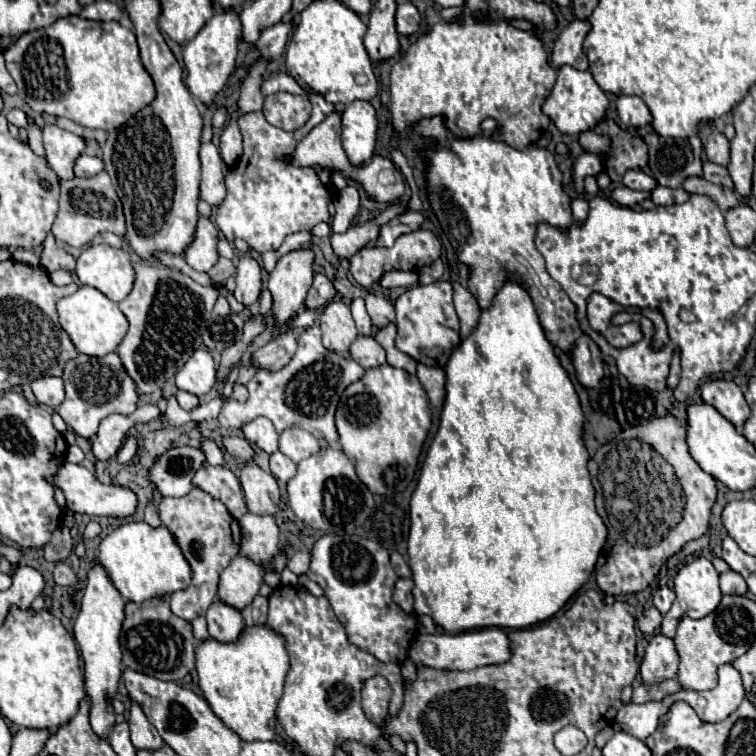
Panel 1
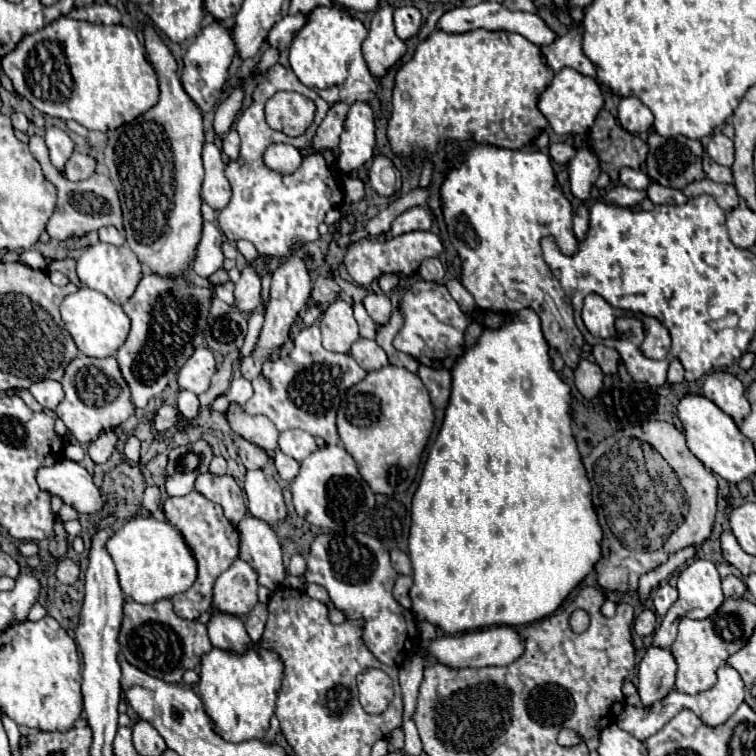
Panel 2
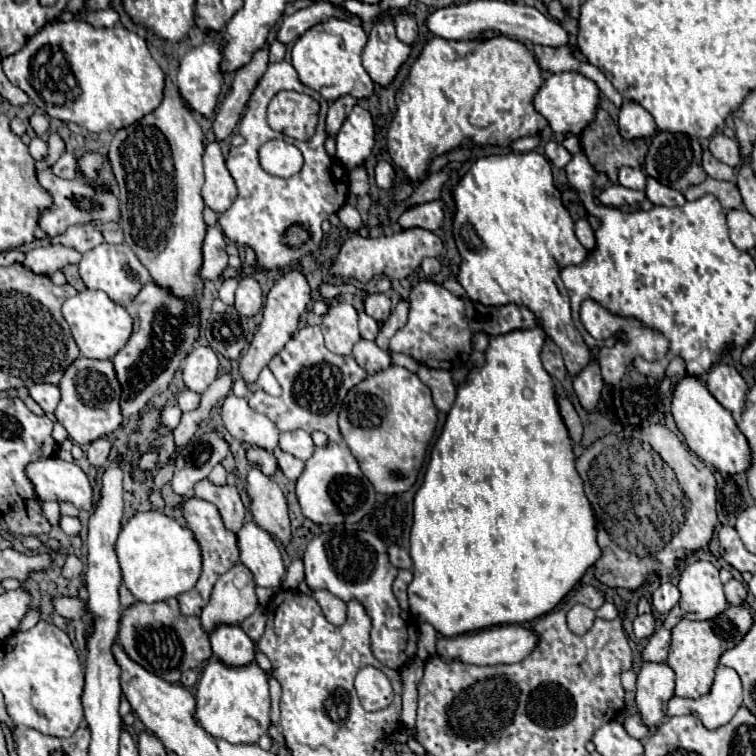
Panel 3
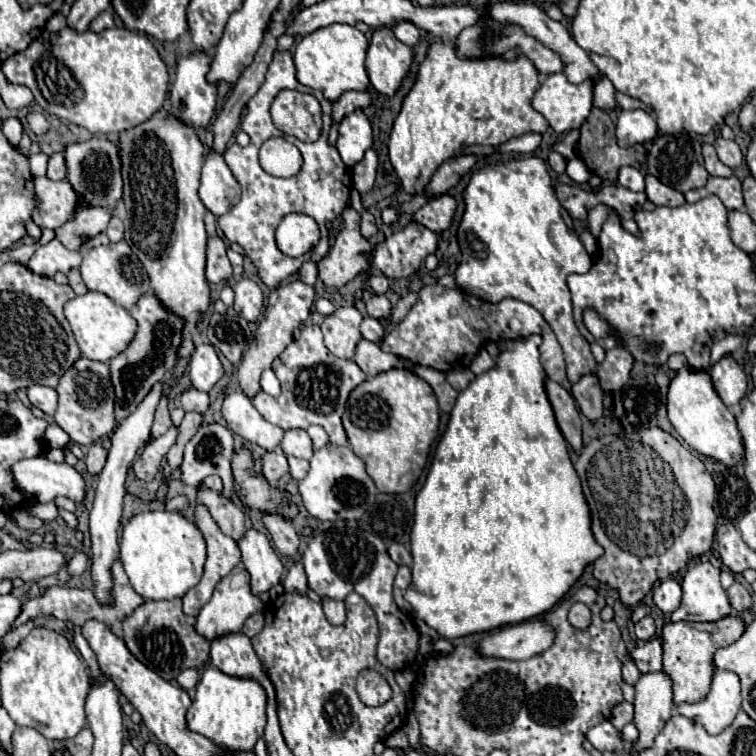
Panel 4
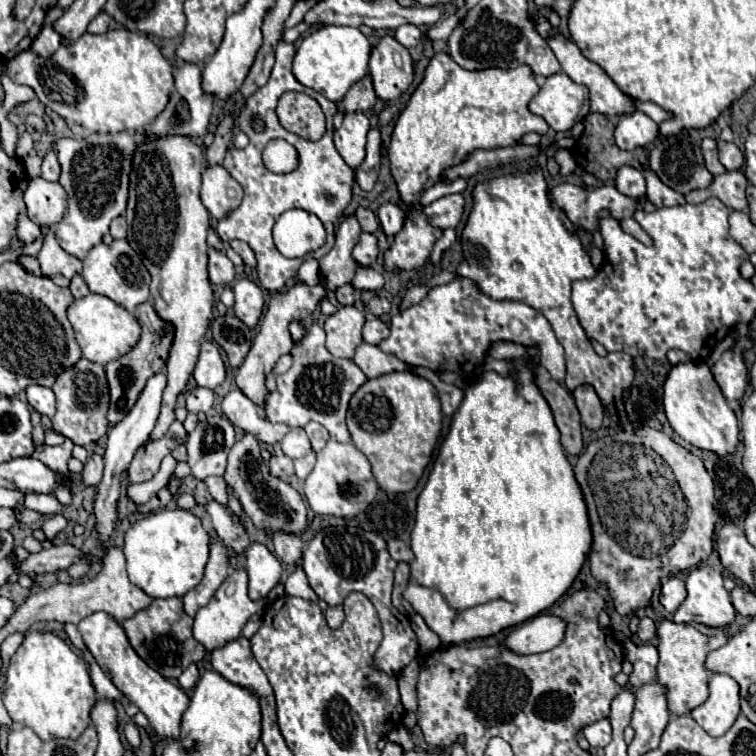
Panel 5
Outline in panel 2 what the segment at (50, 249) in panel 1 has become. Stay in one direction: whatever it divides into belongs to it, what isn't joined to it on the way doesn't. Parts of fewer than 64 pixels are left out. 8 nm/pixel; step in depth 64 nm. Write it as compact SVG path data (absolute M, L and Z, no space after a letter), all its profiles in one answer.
M74 258L54 260L52 266L50 266L50 270L60 270L62 274L68 276L68 280L70 280L74 286L78 286L78 288L82 286L82 282L80 282L80 278L78 278L78 274L76 274L76 262L74 262Z

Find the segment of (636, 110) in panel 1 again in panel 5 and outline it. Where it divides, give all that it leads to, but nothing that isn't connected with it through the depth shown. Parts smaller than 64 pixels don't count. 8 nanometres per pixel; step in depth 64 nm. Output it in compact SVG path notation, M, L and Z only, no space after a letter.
M634 112L630 116L622 116L614 130L616 144L622 150L648 146L656 140L656 136L658 136L658 124L652 118L648 118L644 112Z

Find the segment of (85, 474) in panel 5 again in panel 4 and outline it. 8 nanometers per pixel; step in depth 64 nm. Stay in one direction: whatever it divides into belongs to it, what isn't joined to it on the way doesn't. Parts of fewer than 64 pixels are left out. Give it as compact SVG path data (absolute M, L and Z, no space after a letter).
M94 444L86 454L86 468L90 476L98 476L106 464L106 450L100 444Z

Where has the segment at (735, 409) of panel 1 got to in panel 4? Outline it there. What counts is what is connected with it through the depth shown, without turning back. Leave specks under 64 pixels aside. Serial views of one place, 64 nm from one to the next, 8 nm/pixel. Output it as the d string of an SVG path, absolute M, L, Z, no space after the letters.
M724 356L720 362L716 362L710 370L710 376L712 376L718 396L722 398L722 402L726 406L738 404L742 400L742 396L746 394L748 378L746 378L742 366L732 356Z

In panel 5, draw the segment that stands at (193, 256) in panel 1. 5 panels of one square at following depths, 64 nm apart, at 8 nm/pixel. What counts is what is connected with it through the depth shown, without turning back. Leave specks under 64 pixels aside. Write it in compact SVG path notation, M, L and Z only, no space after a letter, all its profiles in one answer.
M210 248L208 252L210 262L208 262L208 274L212 284L230 284L234 280L234 264L226 258L226 254L220 254L218 250Z

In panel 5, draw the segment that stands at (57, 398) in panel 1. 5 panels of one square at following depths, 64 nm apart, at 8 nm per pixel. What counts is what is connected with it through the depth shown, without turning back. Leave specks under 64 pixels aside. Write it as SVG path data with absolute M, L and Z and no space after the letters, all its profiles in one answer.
M28 386L26 394L28 394L28 404L36 412L40 412L40 414L44 414L48 418L54 416L56 398L54 398L54 392L50 388L46 388L46 386Z

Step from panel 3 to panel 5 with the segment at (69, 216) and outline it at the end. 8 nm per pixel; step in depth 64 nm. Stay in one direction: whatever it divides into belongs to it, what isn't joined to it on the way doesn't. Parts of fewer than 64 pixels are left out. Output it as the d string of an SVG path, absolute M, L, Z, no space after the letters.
M42 178L30 180L24 198L30 202L34 194L34 206L28 206L28 216L36 224L56 224L66 208L66 192L58 182L48 182Z

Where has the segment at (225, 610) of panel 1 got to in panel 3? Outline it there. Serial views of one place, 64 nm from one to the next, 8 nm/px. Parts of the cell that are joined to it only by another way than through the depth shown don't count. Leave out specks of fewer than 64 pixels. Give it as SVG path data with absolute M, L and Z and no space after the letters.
M218 626L210 634L212 654L224 660L228 668L240 668L244 664L254 664L254 642L246 636L240 626Z

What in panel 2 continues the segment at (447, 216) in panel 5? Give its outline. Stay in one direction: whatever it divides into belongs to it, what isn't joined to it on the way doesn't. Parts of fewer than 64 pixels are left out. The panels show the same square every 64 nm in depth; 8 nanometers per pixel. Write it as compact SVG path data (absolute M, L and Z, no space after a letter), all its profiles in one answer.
M414 206L394 220L388 236L398 236L404 232L412 232L412 230L430 230L432 218L434 216L428 206Z

